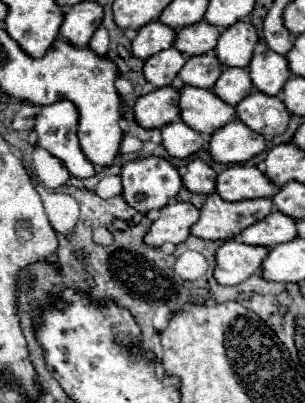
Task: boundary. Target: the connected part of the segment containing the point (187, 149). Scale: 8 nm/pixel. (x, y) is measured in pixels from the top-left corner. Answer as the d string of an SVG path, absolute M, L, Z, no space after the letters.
M181 120L161 128L163 146L173 158L189 158L203 148L203 136L193 128L187 128Z

